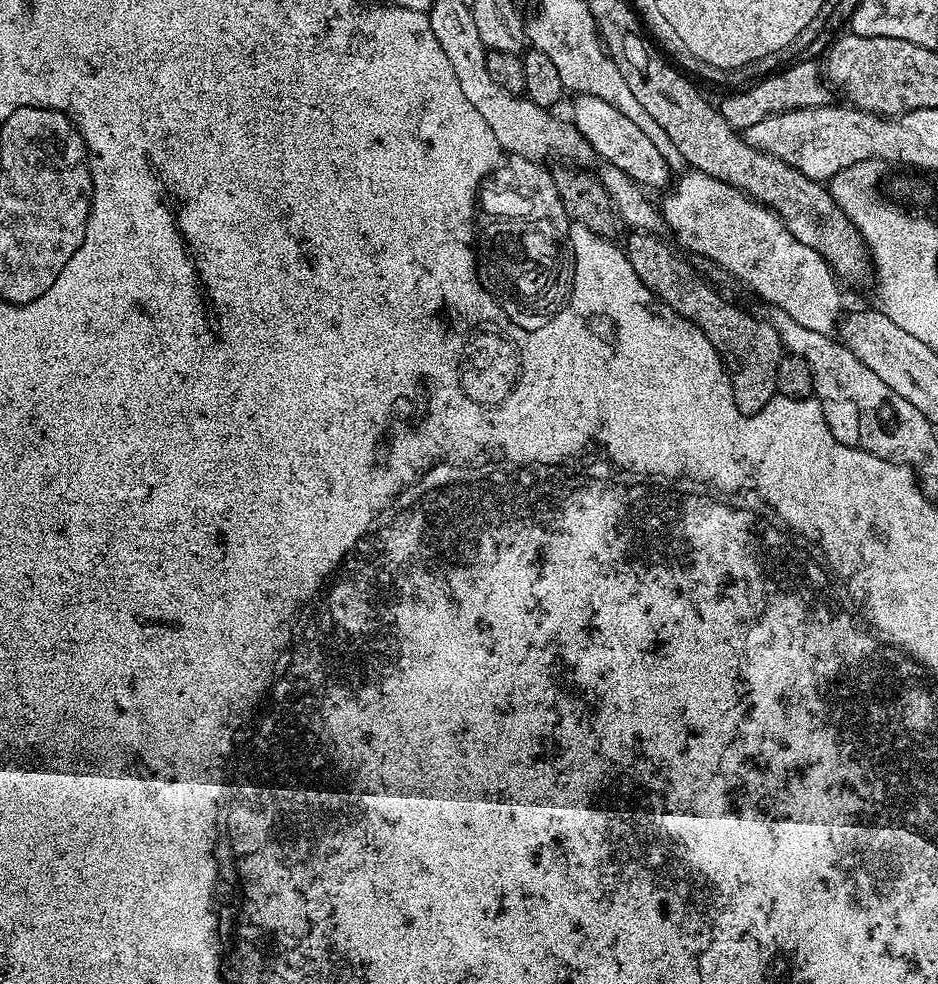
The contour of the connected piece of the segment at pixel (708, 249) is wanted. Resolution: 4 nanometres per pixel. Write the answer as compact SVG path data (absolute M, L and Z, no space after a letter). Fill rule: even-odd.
M695 170L684 174L671 185L669 196L662 203L662 220L676 235L675 243L681 249L689 248L693 257L701 256L741 280L750 291L773 304L773 309L790 314L798 326L818 330L818 334L835 333L842 319L842 284L822 254L802 246L775 212L751 200L742 190L710 178L710 174Z

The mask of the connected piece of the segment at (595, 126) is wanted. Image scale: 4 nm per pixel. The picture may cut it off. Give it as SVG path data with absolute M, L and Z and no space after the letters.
M577 95L572 104L572 116L570 122L587 138L592 146L593 153L604 159L605 165L617 168L625 172L635 184L645 190L652 188L667 189L673 183L674 172L668 167L666 158L662 158L658 146L646 138L641 130L622 110L614 110L608 102L602 102L602 98L588 95Z

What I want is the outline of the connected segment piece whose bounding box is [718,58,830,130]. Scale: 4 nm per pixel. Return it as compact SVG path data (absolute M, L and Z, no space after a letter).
M804 58L799 62L766 77L743 90L733 91L724 101L719 101L720 113L730 122L730 126L743 130L754 126L754 122L762 122L768 116L778 116L783 112L793 112L799 108L817 108L829 103L829 85L822 75L822 68L814 61Z

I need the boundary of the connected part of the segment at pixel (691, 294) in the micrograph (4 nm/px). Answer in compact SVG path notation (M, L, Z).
M633 231L631 235L626 247L626 259L632 263L633 273L640 283L648 287L655 299L669 304L674 311L698 326L706 338L710 338L710 346L718 350L724 369L728 371L737 413L741 417L751 418L755 412L761 412L777 395L778 362L786 354L771 319L759 320L743 312L738 305L723 300L696 273L695 266L691 264L693 261L683 260L679 256L681 253L671 243L668 245L666 241L659 240L659 235L638 231Z

